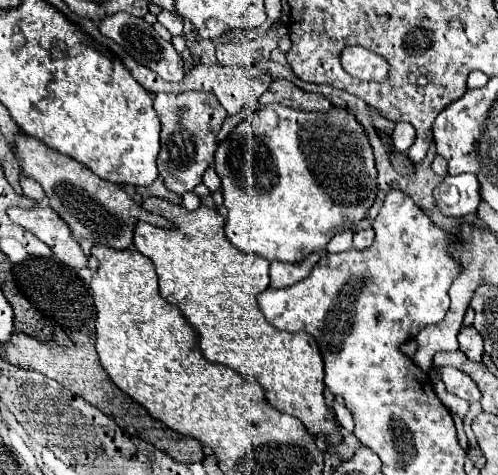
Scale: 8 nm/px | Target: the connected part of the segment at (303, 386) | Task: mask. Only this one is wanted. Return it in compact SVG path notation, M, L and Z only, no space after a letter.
M152 197L145 200L145 209L174 225L182 225L160 229L140 223L134 231L134 247L152 259L160 279L160 295L180 307L182 315L198 331L204 357L212 363L228 365L244 377L256 377L270 405L298 417L310 437L324 437L330 445L342 443L338 421L322 395L324 365L314 337L272 327L258 307L256 297L270 283L270 261L236 249L224 237L224 217L216 209L198 207L196 211L186 211L180 205Z

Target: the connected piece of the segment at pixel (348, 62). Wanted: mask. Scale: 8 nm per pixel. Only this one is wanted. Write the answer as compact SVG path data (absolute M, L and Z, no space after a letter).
M358 45L344 49L342 67L362 81L382 81L388 77L388 63L380 55Z

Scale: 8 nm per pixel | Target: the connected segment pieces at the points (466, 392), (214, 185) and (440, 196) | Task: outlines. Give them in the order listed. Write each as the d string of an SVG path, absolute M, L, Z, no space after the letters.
M440 367L440 379L444 381L448 393L454 393L464 401L480 401L480 391L464 371L454 367Z
M208 167L208 169L204 171L204 175L202 175L202 183L210 189L210 193L214 193L214 191L220 189L220 177L216 177L216 171L214 171L212 167Z
M448 175L444 177L442 185L434 193L436 205L444 215L450 217L464 217L470 213L476 213L478 203L482 201L480 197L480 181L470 175Z

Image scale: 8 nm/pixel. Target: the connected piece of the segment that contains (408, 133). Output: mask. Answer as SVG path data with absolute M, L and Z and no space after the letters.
M396 123L394 131L392 131L392 145L400 151L400 153L408 153L408 149L414 143L414 129L408 123Z

